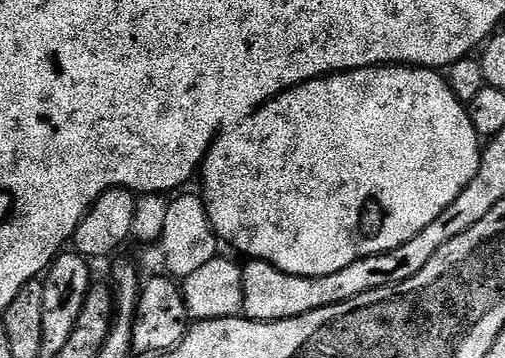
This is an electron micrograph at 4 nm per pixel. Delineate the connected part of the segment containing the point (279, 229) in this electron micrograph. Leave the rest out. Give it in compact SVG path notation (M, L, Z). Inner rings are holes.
M401 64L369 66L359 70L345 70L343 74L331 74L325 78L313 78L311 82L302 82L282 94L275 96L271 102L265 102L250 118L240 124L229 127L215 138L206 159L202 161L200 195L207 210L211 228L223 243L231 242L236 249L250 260L267 262L280 268L285 274L295 274L305 278L328 276L348 268L361 258L376 256L400 244L408 244L412 236L424 232L476 176L482 163L484 146L478 137L476 128L472 128L469 109L452 92L445 77L434 68L415 68Z

